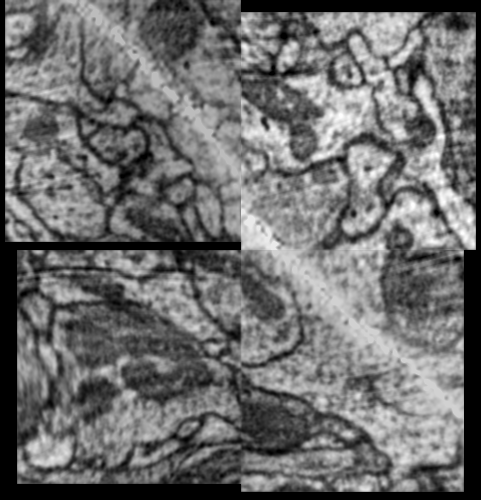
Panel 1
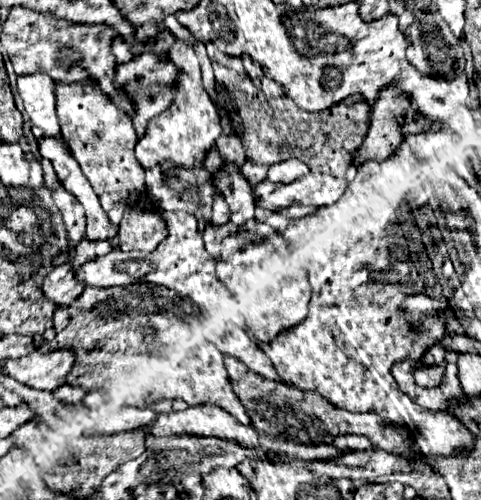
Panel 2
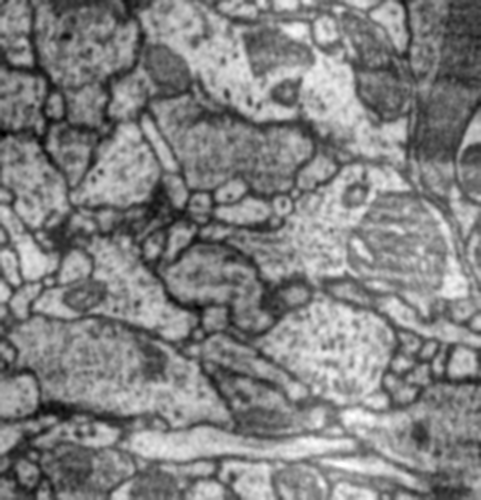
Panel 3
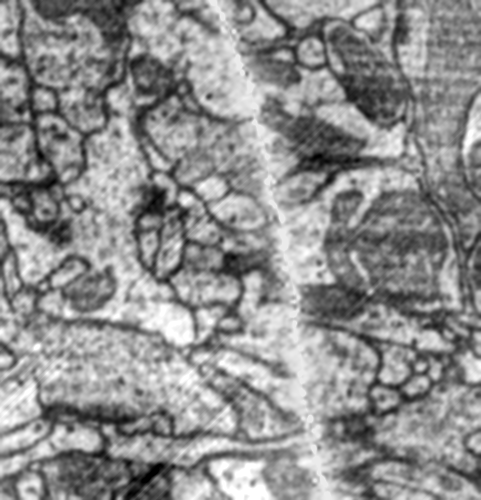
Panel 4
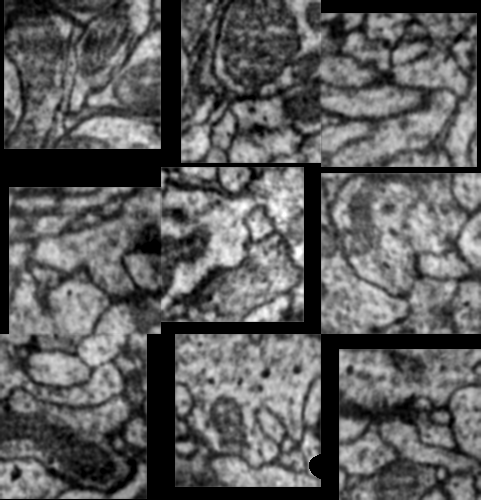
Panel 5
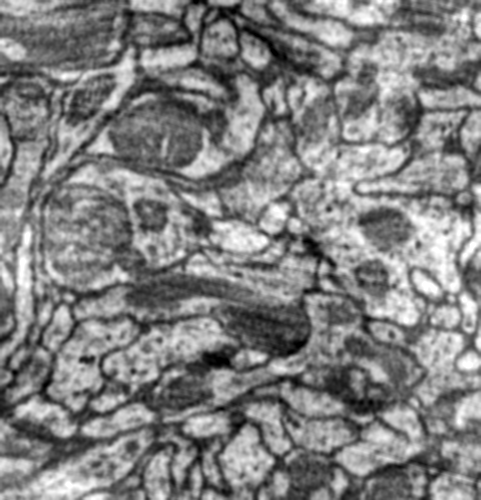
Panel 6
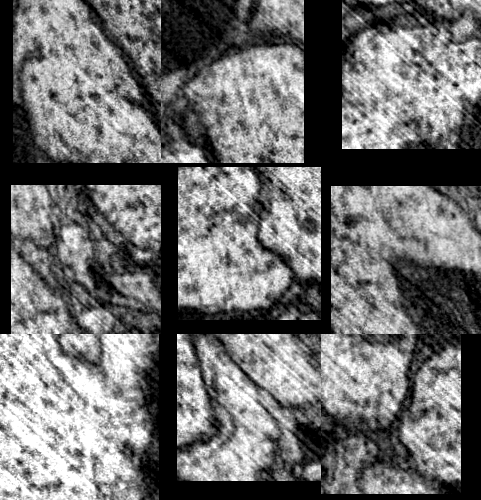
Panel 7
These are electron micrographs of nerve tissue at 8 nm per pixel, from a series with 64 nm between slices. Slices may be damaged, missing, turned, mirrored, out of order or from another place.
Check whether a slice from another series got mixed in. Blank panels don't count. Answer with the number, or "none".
7

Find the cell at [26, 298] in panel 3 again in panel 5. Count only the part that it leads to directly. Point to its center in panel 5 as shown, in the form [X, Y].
[295, 460]

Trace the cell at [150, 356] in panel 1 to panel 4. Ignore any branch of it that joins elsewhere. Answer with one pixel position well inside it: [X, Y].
[95, 370]

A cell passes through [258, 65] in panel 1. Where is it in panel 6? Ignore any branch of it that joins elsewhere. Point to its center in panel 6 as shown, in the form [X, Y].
[256, 53]

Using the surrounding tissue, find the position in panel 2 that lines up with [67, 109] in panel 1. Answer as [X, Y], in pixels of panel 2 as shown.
[95, 32]

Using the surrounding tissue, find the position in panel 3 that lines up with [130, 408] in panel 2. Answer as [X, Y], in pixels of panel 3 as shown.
[120, 426]

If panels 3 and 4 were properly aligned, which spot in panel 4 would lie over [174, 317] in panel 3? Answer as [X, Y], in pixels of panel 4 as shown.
[178, 319]

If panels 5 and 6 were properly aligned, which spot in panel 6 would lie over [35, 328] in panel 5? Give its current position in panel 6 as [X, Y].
[200, 487]

